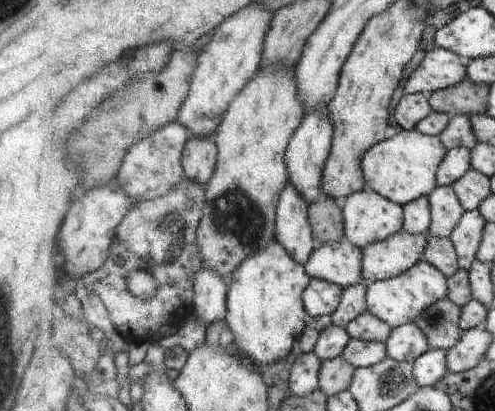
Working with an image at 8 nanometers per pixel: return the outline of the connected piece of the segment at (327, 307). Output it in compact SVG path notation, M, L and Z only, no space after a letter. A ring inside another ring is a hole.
M314 278L305 291L304 299L310 317L332 316L343 301L344 288L328 280Z

